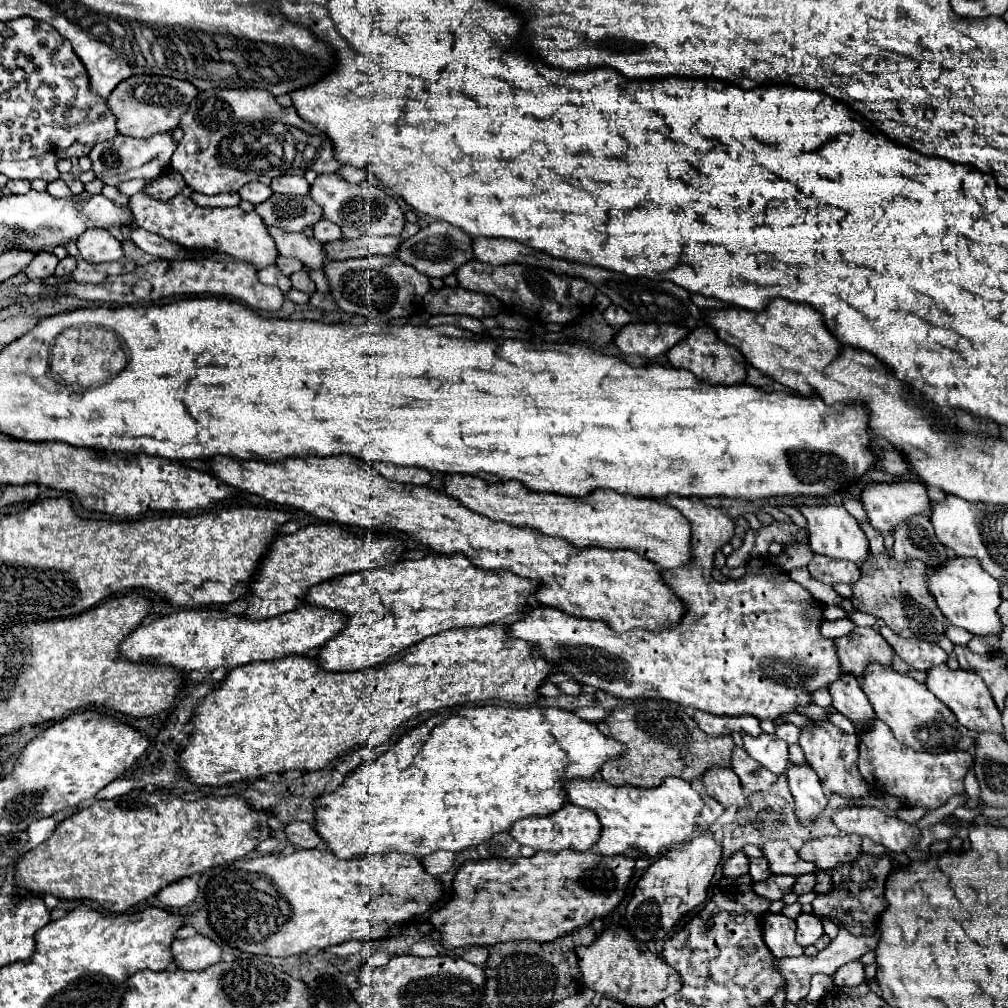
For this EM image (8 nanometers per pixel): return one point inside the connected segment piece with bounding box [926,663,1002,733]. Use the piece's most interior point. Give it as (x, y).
(965, 694)

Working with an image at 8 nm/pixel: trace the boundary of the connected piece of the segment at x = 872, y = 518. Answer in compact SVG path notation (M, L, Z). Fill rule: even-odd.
M914 479L868 483L862 489L860 501L868 513L868 521L880 533L892 533L892 529L910 515L930 511L926 487Z

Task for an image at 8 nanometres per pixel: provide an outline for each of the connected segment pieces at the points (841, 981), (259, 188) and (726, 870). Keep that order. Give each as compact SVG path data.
M852 961L844 967L840 967L832 975L832 983L836 987L856 987L856 985L864 983L864 965L860 961Z
M254 181L254 183L248 183L244 185L238 195L244 199L244 201L250 201L252 205L258 205L262 201L266 201L270 195L272 195L272 189L268 185L262 185L260 181Z
M742 851L732 853L724 863L722 863L722 873L726 877L740 877L748 873L748 859Z

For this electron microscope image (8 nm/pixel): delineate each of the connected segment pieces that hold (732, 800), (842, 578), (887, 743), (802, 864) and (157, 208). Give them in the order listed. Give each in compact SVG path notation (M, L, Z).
M730 767L708 769L702 777L702 783L704 783L706 795L714 797L724 807L730 807L730 805L746 807L748 805L748 799L740 789L740 779L736 777L736 773L732 773Z
M814 555L808 565L810 575L824 583L856 583L860 579L860 569L852 561L830 559L824 555Z
M876 719L866 729L856 729L858 735L858 771L872 785L880 787L888 795L900 799L906 807L938 809L950 797L964 793L964 775L972 763L972 755L966 751L948 753L926 753L914 751L892 737L888 725Z
M768 841L762 847L762 857L768 861L768 867L772 873L778 875L800 875L800 873L812 873L814 865L808 861L802 861L796 851L788 845L788 841Z
M136 193L130 197L128 207L136 217L136 225L182 247L204 247L218 253L226 253L234 259L252 263L256 269L276 263L278 249L274 245L274 239L270 237L266 225L260 221L260 217L256 217L254 211L246 213L238 207L198 207L190 197L184 197L182 193L168 201L156 201L144 197L144 193Z

